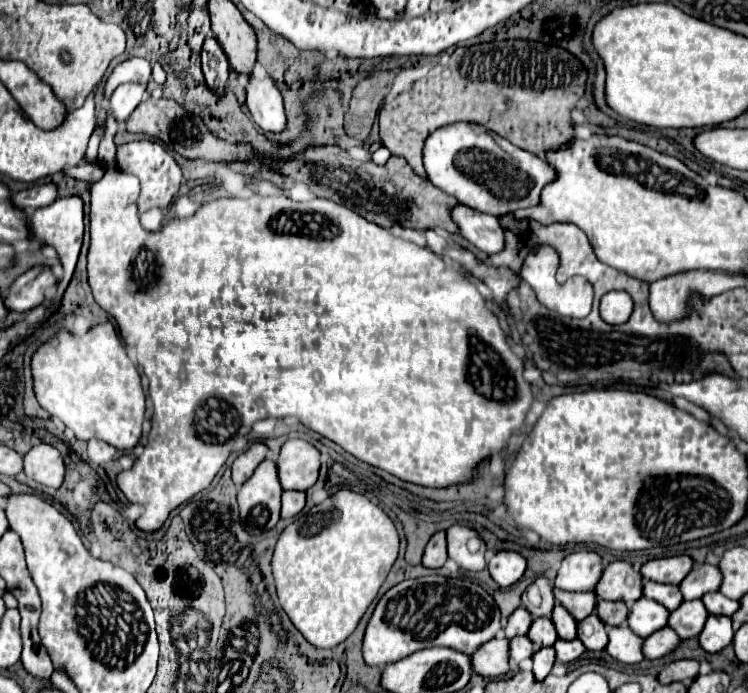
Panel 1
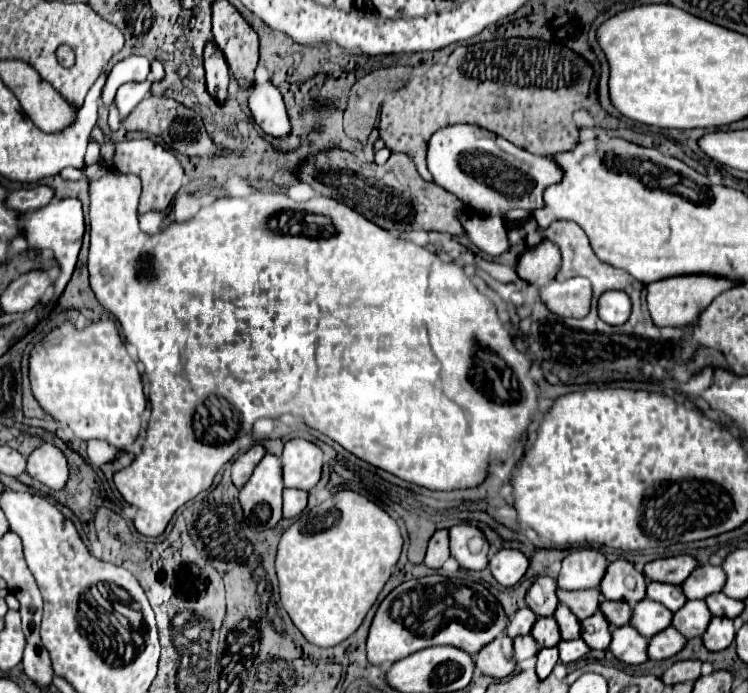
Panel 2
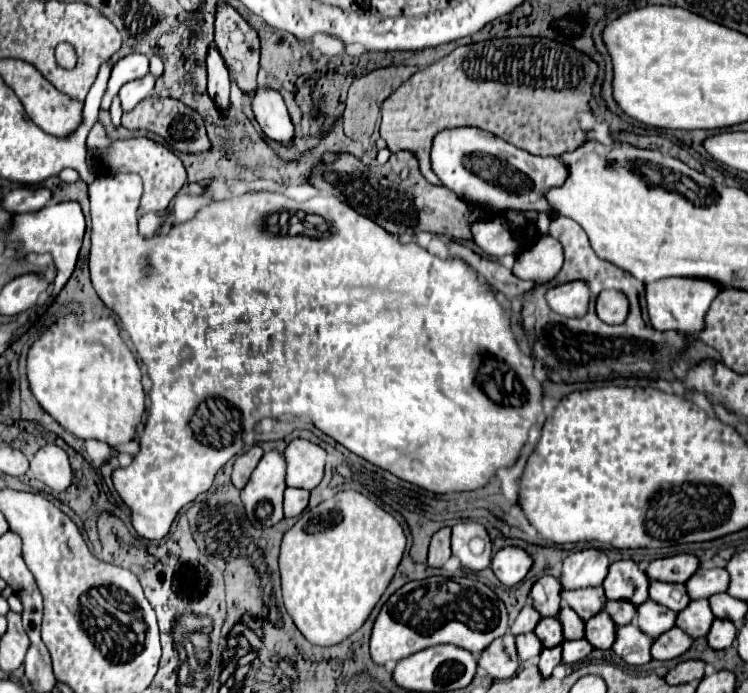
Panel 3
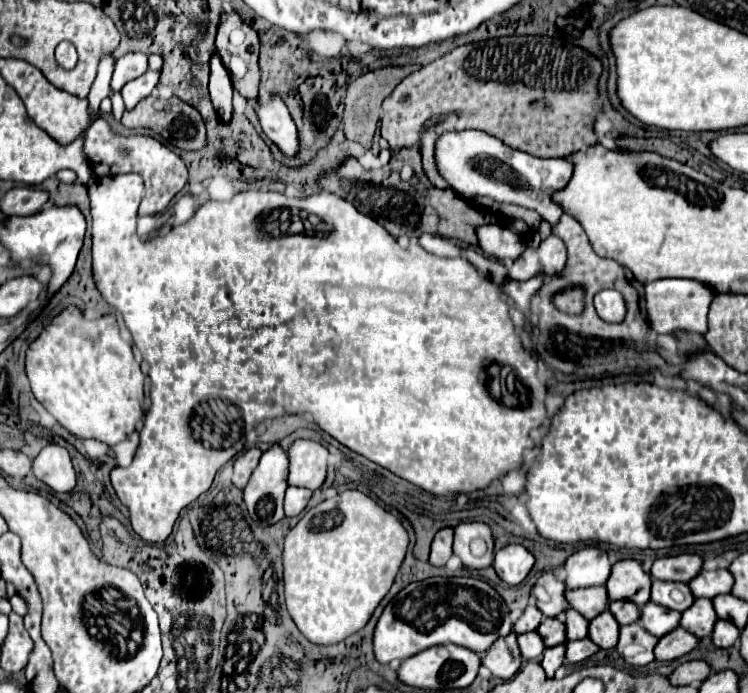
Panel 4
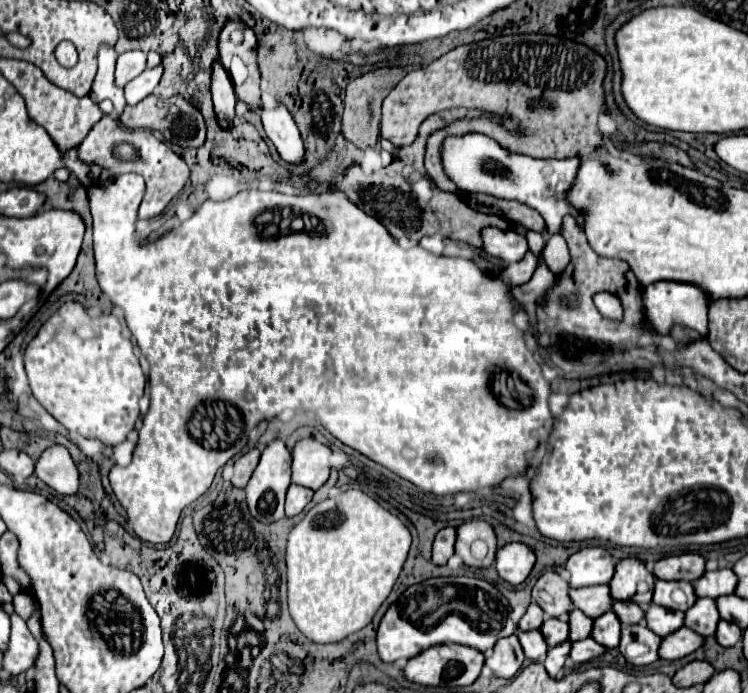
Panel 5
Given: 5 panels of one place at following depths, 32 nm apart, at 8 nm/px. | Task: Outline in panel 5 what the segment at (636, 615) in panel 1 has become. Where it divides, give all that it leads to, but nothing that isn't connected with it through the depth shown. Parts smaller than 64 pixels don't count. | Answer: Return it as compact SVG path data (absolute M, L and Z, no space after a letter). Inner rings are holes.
M652 604L646 610L644 622L646 622L648 628L652 628L652 632L656 632L658 636L664 638L670 632L674 632L674 630L684 626L684 612L674 612L674 610L668 610L668 608Z

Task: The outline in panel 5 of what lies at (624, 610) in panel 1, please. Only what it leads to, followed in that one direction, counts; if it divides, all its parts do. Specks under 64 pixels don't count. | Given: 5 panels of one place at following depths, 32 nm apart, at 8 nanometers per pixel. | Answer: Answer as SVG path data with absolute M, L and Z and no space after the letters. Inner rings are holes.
M614 602L612 608L622 624L640 624L644 620L644 608L640 608L636 602Z

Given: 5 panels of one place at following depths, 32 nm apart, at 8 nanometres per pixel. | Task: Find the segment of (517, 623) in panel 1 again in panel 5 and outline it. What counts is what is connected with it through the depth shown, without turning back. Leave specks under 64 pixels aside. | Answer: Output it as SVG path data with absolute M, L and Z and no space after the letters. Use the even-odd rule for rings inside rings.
M532 602L528 606L528 612L520 620L520 630L536 630L536 628L540 628L544 624L544 618L546 618L544 610L536 602Z

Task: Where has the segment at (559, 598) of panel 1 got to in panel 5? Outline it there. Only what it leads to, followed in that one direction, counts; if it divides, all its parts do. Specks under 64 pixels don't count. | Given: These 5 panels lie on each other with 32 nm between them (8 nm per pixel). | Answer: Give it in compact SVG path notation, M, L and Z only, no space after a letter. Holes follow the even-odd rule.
M608 584L602 586L586 586L578 590L570 590L570 598L578 610L582 610L590 618L598 618L608 612L614 604Z

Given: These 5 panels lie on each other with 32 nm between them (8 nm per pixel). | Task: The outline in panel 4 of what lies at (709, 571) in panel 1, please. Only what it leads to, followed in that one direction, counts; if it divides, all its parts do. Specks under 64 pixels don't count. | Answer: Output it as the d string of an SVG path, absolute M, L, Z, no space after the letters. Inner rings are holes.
M702 570L700 576L696 576L690 582L692 594L696 598L712 598L718 594L730 594L732 590L732 574L728 570Z

